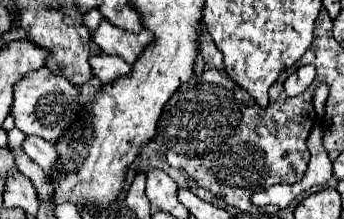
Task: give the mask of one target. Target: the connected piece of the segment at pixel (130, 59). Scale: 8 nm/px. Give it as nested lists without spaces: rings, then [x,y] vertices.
[[[102,19],[100,27],[94,31],[94,43],[104,53],[122,57],[130,65],[136,63],[136,59],[152,43],[152,39],[154,37],[148,29],[142,29],[142,33],[126,33],[126,31],[110,25],[106,19]]]

